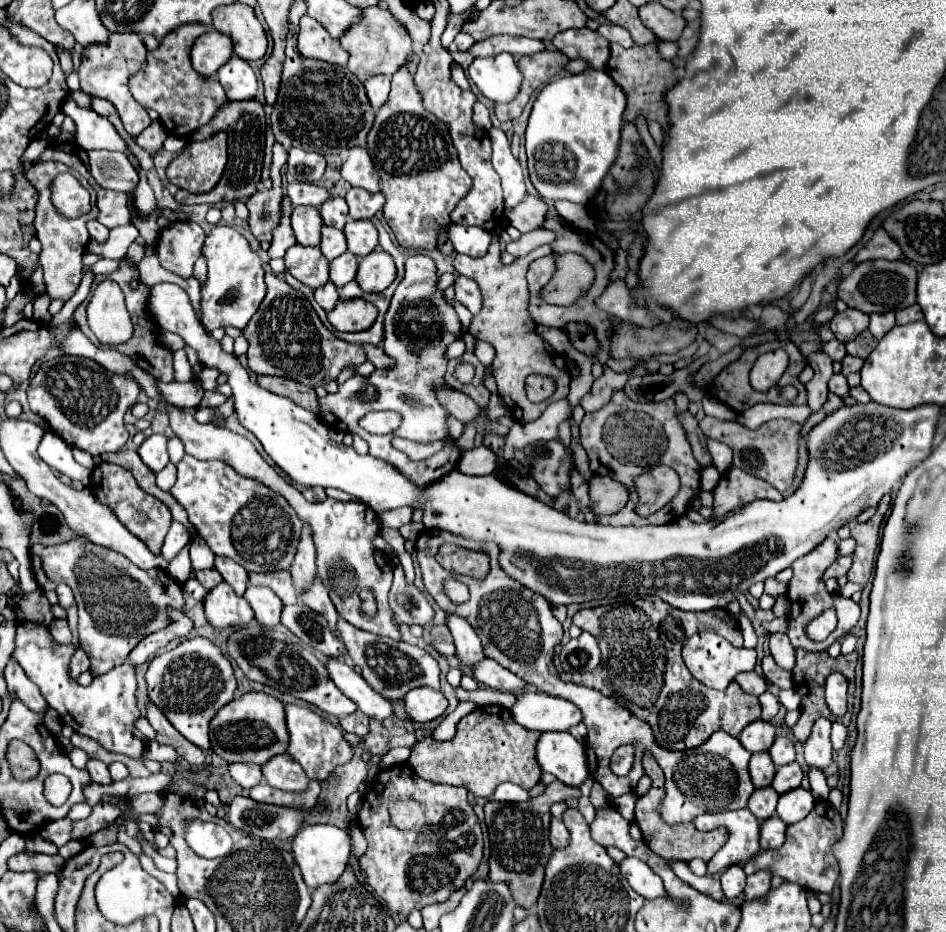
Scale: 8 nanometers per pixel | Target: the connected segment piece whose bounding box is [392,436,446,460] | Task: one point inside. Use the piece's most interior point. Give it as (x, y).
(414, 450)

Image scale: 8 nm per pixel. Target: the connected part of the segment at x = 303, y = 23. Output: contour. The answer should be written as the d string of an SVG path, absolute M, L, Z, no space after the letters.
M302 16L300 20L298 50L302 56L318 58L330 64L338 64L338 66L348 64L348 52L344 52L340 42L332 38L328 30L310 16Z

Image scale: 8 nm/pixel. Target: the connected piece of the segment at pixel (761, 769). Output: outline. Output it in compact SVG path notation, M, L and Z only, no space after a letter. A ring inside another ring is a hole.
M768 752L752 754L752 758L750 758L750 778L752 778L752 784L756 788L770 786L772 780L774 780L774 772L776 772L776 766L772 764L772 758L770 758Z

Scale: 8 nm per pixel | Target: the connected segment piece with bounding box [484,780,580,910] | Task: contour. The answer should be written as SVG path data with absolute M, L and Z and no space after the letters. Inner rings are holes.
M554 780L550 786L546 786L546 792L538 798L530 798L520 804L488 800L484 806L486 826L490 834L490 848L492 848L490 880L506 882L512 888L514 900L526 910L532 908L538 900L544 882L544 868L548 864L548 856L554 850L548 838L550 836L548 824L552 820L550 806L556 802L564 802L570 796L580 798L580 790L568 788L566 784L560 784L560 780Z

